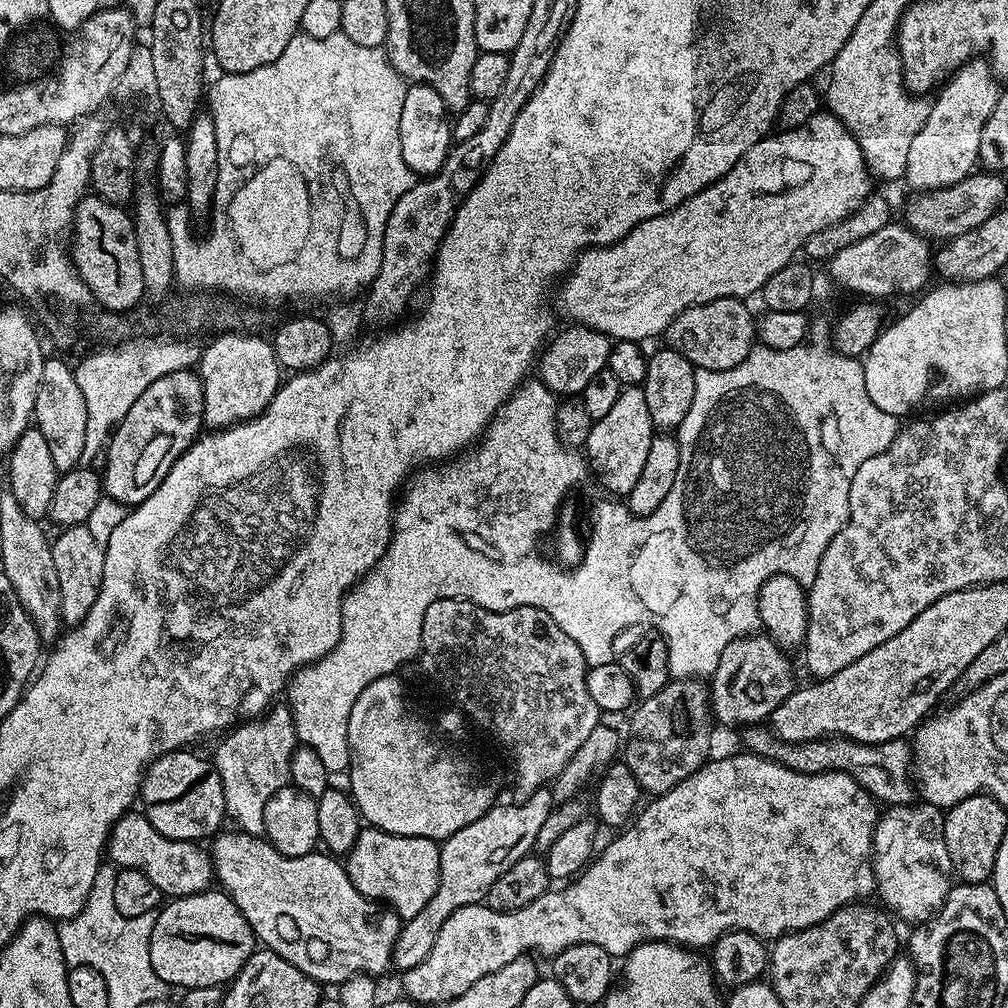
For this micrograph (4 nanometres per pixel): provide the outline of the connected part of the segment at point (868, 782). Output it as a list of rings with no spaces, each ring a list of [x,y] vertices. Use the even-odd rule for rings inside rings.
[[[760,726],[743,729],[744,744],[749,753],[762,756],[796,772],[845,772],[853,776],[869,796],[881,805],[910,805],[917,799],[918,788],[914,783],[912,753],[903,739],[883,741],[881,744],[860,744],[843,738],[823,738],[808,743],[783,743],[776,736],[763,732]],[[883,803],[883,804],[882,804]]]

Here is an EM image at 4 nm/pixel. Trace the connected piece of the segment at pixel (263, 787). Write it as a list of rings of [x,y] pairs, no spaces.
[[[275,703],[262,719],[237,725],[221,740],[223,741],[216,750],[216,756],[214,755],[214,763],[219,772],[219,777],[222,778],[225,813],[230,820],[235,820],[237,823],[235,825],[241,831],[249,836],[261,837],[264,833],[266,802],[278,790],[287,787],[291,779],[289,766],[298,746],[298,737],[291,709],[285,703]]]

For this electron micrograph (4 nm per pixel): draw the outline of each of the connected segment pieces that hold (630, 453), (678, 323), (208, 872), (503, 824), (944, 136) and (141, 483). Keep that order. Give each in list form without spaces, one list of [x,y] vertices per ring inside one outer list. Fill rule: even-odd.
[[[625,387],[620,392],[618,401],[614,402],[613,409],[593,423],[584,447],[584,454],[588,456],[587,465],[606,491],[623,497],[634,488],[642,474],[653,435],[654,429],[646,407],[643,387]]]
[[[727,296],[684,309],[676,315],[674,322],[670,322],[666,333],[667,347],[685,356],[697,370],[705,368],[711,372],[721,372],[738,366],[751,354],[758,340],[754,316],[752,320],[744,304],[747,303],[743,299]]]
[[[132,810],[121,816],[120,821],[112,827],[112,833],[108,835],[106,856],[117,869],[129,868],[146,874],[146,878],[158,886],[161,894],[175,898],[207,892],[213,887],[211,855],[200,848],[203,847],[191,840],[175,840],[158,834],[147,815],[140,813],[139,816],[136,810]]]
[[[547,787],[537,788],[527,793],[521,804],[508,804],[505,808],[493,806],[482,814],[482,818],[470,822],[470,826],[462,826],[462,830],[440,844],[438,890],[434,890],[434,898],[430,898],[414,918],[401,923],[400,933],[392,947],[391,967],[397,968],[397,973],[410,971],[426,958],[426,954],[430,954],[430,946],[434,946],[438,930],[442,930],[446,918],[450,918],[454,910],[481,903],[500,875],[533,851],[535,836],[554,809],[554,801],[548,791]]]
[[[973,58],[952,73],[943,87],[935,93],[936,101],[931,101],[926,122],[922,130],[914,134],[910,151],[906,154],[903,179],[908,180],[913,193],[948,188],[977,171],[982,130],[986,130],[990,114],[994,114],[998,106],[1001,91],[1001,81],[987,59]]]
[[[185,370],[166,374],[146,387],[142,396],[130,407],[129,412],[120,420],[106,444],[106,454],[102,467],[102,492],[107,499],[116,500],[125,506],[142,503],[170,474],[174,462],[201,435],[204,428],[204,391],[199,375],[195,371]]]

